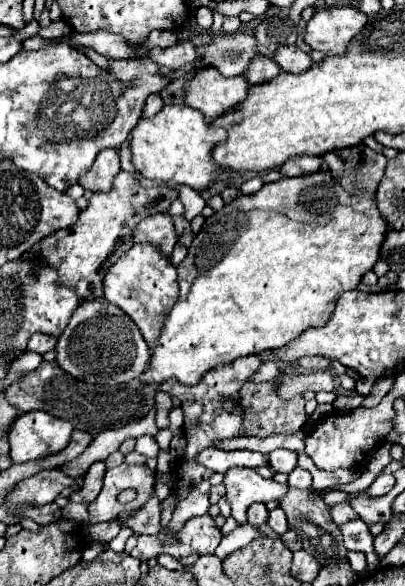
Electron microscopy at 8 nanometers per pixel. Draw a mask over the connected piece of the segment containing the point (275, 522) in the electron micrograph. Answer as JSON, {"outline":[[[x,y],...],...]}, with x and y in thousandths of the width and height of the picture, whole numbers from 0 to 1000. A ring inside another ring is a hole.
{"outline":[[[686,863],[686,867],[677,867],[677,870],[667,870],[662,874],[662,898],[677,904],[677,908],[686,908],[691,915],[711,904],[711,891],[706,891],[706,877],[701,877],[701,870]]]}

